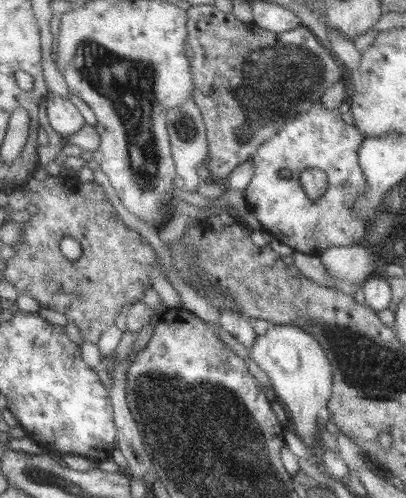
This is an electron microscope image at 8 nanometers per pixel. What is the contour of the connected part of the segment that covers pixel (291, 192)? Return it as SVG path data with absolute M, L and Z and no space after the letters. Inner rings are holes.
M319 100L307 112L288 119L287 124L252 156L255 172L249 189L246 190L246 202L249 211L256 217L258 227L295 251L313 256L319 256L331 247L364 244L364 235L367 232L367 221L358 218L352 210L354 202L366 187L366 175L363 174L358 159L358 150L365 138L354 125L347 125L341 119L341 114L339 110L327 110ZM305 168L320 168L327 174L328 189L318 201L311 201L299 182L300 174Z

